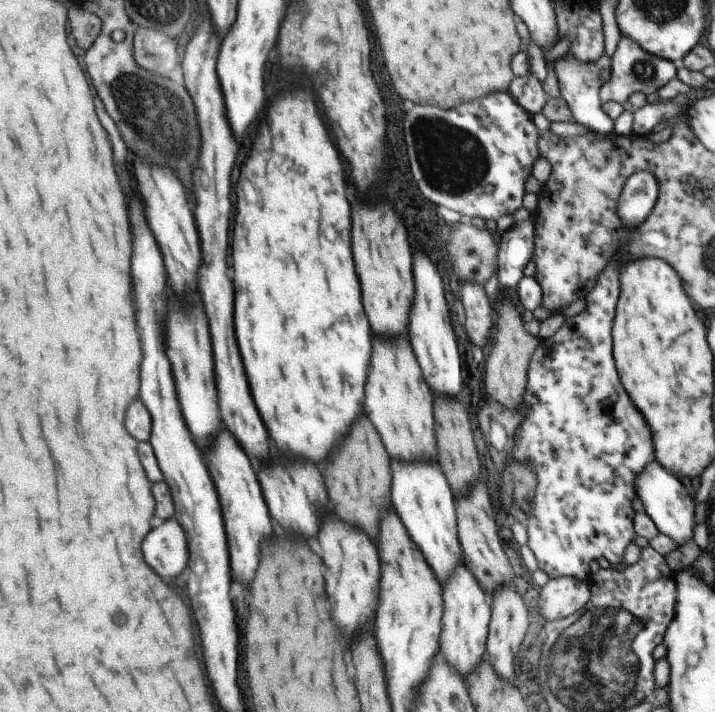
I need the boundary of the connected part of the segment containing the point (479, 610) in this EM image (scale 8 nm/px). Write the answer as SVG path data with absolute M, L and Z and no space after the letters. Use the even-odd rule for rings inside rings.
M463 564L457 568L455 576L443 588L443 630L439 636L439 650L447 662L461 674L469 676L485 658L489 624L491 624L491 596L481 588L481 582L473 576L473 570Z

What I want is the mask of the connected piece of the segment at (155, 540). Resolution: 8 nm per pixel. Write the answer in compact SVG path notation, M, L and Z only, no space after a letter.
M167 520L145 538L145 560L161 576L179 576L191 562L189 534L179 520Z

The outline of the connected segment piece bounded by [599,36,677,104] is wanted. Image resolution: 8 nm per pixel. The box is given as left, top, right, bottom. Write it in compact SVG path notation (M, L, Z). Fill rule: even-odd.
M621 36L619 44L617 44L613 56L611 56L611 76L599 88L599 100L601 100L601 104L609 104L609 102L623 104L635 92L641 92L645 96L655 94L661 86L665 86L673 78L677 78L677 68L675 68L673 62L657 58L657 56L641 50L631 38Z

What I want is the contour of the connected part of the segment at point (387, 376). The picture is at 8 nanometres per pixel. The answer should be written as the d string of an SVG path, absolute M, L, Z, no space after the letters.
M377 336L377 348L373 348L373 372L369 372L369 388L365 388L365 414L373 420L377 432L381 432L381 442L389 456L401 458L403 462L435 456L437 440L433 440L431 394L405 336L401 336L401 340Z

